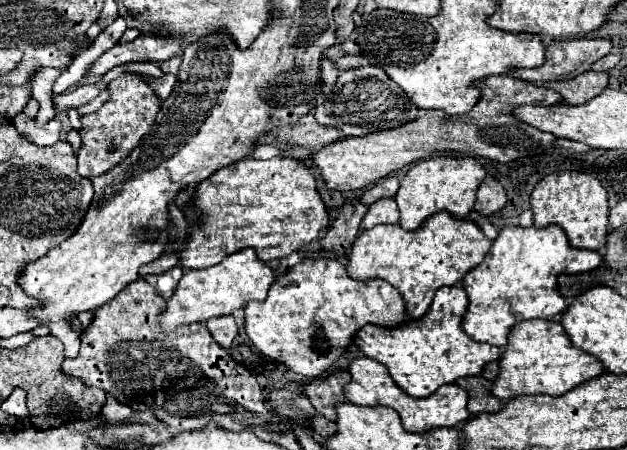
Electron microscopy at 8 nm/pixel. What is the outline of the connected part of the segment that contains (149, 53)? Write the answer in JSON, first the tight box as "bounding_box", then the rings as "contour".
{"bounding_box":[90,36,182,76],"contour":[[[138,36],[134,42],[116,44],[106,54],[102,54],[90,68],[92,76],[104,76],[110,68],[126,62],[164,62],[178,54],[182,44],[170,38],[158,36]]]}

